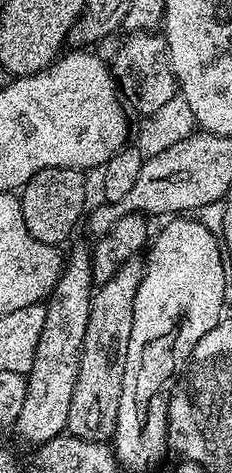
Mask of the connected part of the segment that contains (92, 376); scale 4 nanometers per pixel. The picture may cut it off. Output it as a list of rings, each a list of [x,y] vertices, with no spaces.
[[[135,258],[124,262],[108,282],[97,287],[90,298],[90,313],[88,326],[84,330],[82,343],[82,357],[76,374],[76,386],[72,390],[72,406],[68,406],[68,422],[66,432],[79,436],[82,440],[91,442],[106,442],[114,435],[116,414],[120,414],[120,394],[124,386],[124,362],[128,362],[128,338],[132,338],[132,314],[134,313],[134,299],[136,290],[140,290],[140,282],[144,264],[141,259]]]

